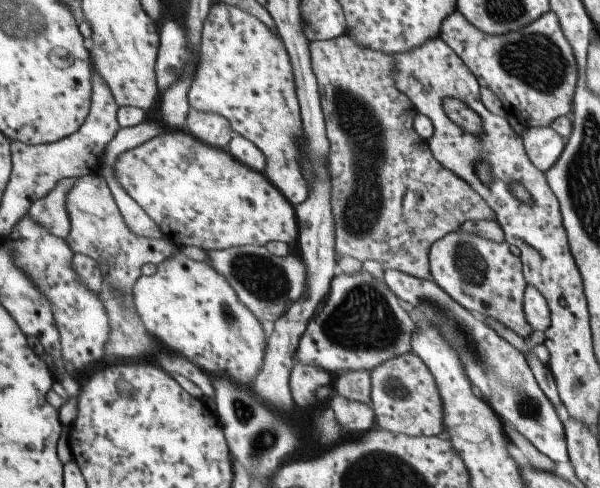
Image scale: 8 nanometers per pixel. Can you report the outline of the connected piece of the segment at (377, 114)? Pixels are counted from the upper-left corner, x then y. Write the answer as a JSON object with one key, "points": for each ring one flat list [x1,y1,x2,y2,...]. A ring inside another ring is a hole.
{"points":[[348,34,326,41,312,41,310,47,313,70,317,76,320,93,322,94,323,112,328,131,327,138,330,144,329,155,327,156,327,170,331,179,331,206,335,219,335,252,337,253,337,258,351,257,362,263,365,260,377,261,386,269,395,269,421,280,432,281,429,253,433,249,433,245,438,240,444,238,444,236,461,229,474,235,480,235,490,241,503,244,506,241,505,231,499,224,493,208,486,203,486,200,469,183,466,183,461,177,458,177,442,166,433,156,429,148,429,142,422,139,421,135,415,130,414,120,418,112,415,110,413,103,406,97,406,94,403,94,395,86,393,74,395,61,393,56,359,46]]}

